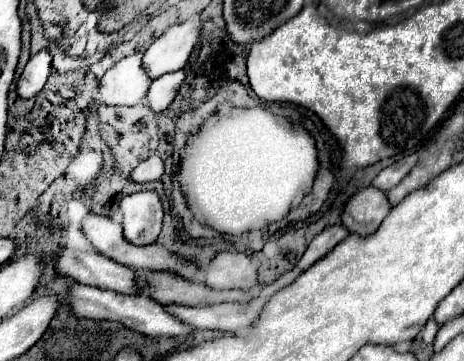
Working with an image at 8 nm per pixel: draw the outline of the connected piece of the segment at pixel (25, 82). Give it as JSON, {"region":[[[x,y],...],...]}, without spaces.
{"region":[[[46,50],[36,54],[36,56],[32,56],[28,60],[22,76],[16,82],[16,94],[18,94],[18,98],[28,100],[28,98],[36,96],[42,90],[42,86],[44,86],[46,78],[50,76],[50,72],[52,72],[52,68],[50,68],[50,56],[48,56]]]}

